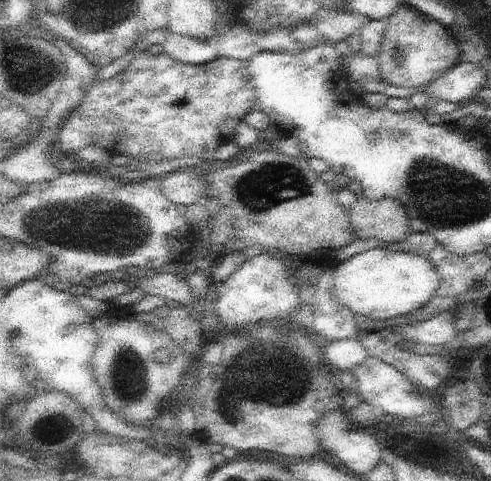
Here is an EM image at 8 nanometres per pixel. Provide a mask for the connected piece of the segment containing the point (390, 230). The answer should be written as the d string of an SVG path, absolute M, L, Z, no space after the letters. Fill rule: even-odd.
M358 196L349 215L355 239L375 238L391 247L403 243L413 233L406 209L396 199L369 201Z

